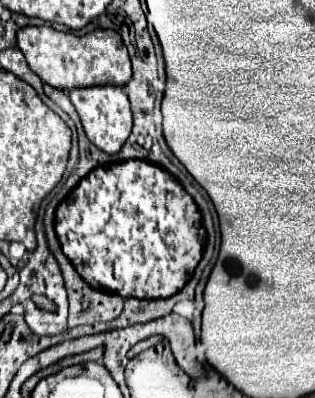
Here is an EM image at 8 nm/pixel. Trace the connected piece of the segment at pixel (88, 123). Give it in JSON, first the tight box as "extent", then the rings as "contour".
{"extent":[70,86,132,154],"contour":[[[96,86],[96,88],[74,88],[70,92],[70,100],[82,120],[84,132],[92,144],[96,144],[102,152],[116,154],[130,136],[132,130],[132,112],[130,102],[122,86]]]}

